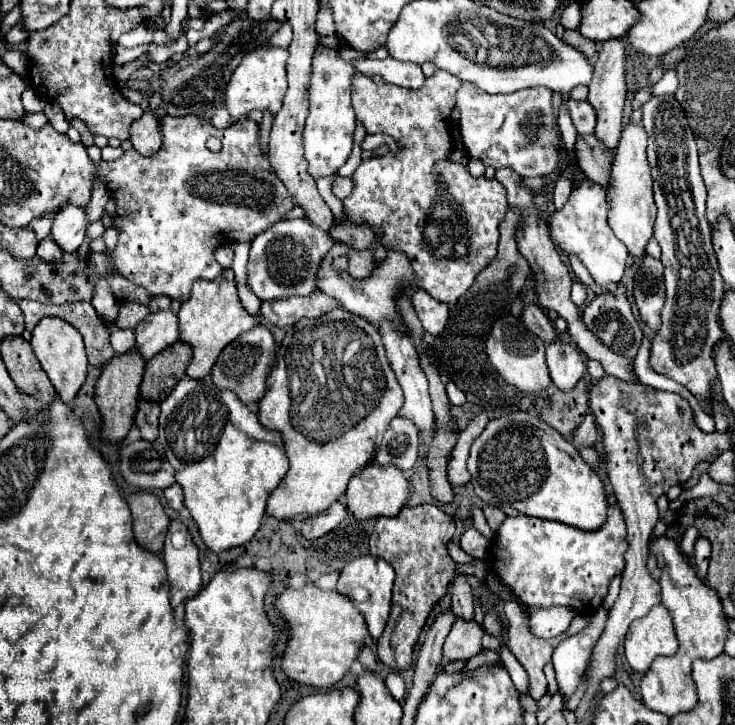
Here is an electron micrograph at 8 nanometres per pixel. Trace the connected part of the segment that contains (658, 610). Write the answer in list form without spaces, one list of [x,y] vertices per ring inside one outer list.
[[[655,606],[647,616],[635,620],[625,636],[625,658],[629,666],[645,674],[657,656],[671,656],[677,650],[673,616],[667,608]]]

